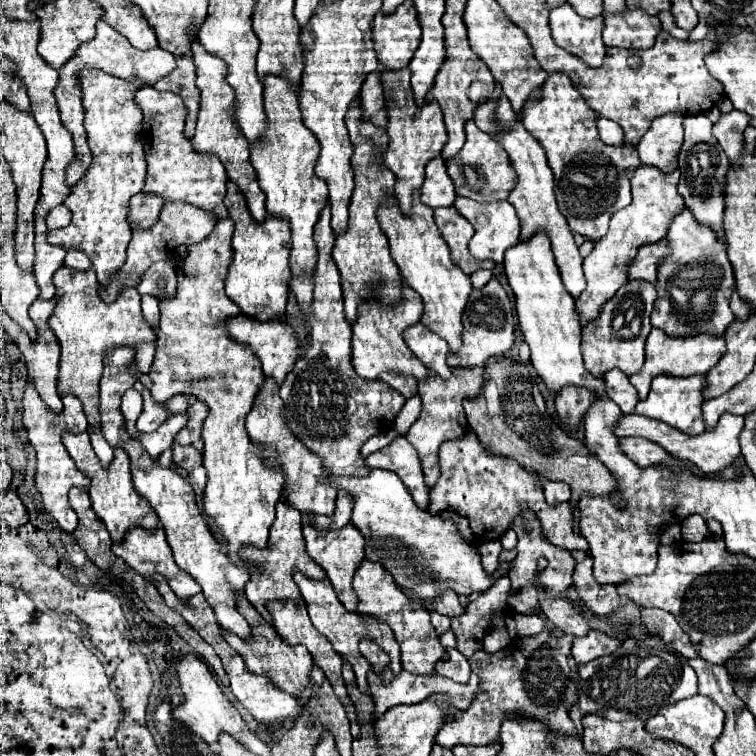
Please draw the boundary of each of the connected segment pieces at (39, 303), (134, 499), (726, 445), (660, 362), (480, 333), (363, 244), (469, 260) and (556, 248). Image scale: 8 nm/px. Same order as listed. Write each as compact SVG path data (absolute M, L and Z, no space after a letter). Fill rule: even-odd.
M37 299L31 309L29 309L29 317L33 319L35 327L37 327L37 339L29 339L27 333L21 333L21 327L15 325L13 321L9 325L5 325L5 331L7 335L11 337L11 341L17 343L17 347L21 349L21 353L25 355L25 361L27 361L27 369L29 373L33 375L33 383L35 383L35 389L39 393L39 397L53 409L53 411L61 411L61 397L57 393L57 373L59 373L59 341L57 337L51 333L47 321L45 321L45 307L55 307L55 299Z
M63 433L63 445L65 449L69 451L71 459L75 461L75 465L79 465L79 469L91 479L91 485L89 485L89 497L91 497L91 503L93 503L93 511L97 513L97 517L107 525L109 533L111 533L111 539L113 543L119 543L123 541L127 529L131 525L145 525L147 529L155 529L159 525L159 519L157 515L151 511L151 505L135 491L133 487L133 479L131 479L131 467L129 467L129 455L117 447L115 449L115 457L111 461L109 467L101 467L91 443L89 443L89 433Z
M633 413L633 415L621 415L621 419L613 427L613 433L617 437L635 435L635 437L649 439L649 441L661 445L669 455L693 463L703 473L717 473L717 471L729 467L741 455L741 447L737 441L741 429L743 429L743 417L733 415L733 413L723 413L721 419L717 421L717 425L709 431L703 431L701 435L687 435L687 433L681 433L679 429L673 429L671 425L663 425L661 421L653 421L649 417L641 417L641 415Z
M651 329L647 341L645 341L645 365L641 367L641 371L637 371L635 375L631 375L631 383L639 393L639 399L645 399L649 393L649 385L653 381L653 377L657 375L673 375L673 377L691 377L691 375L705 375L709 373L709 369L713 369L713 365L717 365L717 361L721 359L721 355L725 353L725 339L723 335L711 335L711 333L699 333L699 335L691 335L691 337L669 337L665 335L665 331L661 329Z
M493 277L483 289L479 291L471 291L469 303L463 311L463 347L455 353L449 351L447 355L447 363L451 367L483 367L485 361L489 357L501 357L505 355L515 341L515 315L511 309L511 301L505 293L505 289L501 287L501 283Z
M359 97L353 101L349 113L345 115L345 125L347 125L347 129L349 129L351 143L353 143L351 169L353 169L353 179L355 179L355 191L353 191L351 201L349 201L349 223L347 223L347 229L345 229L345 231L337 237L337 241L335 241L333 259L335 259L337 269L339 269L339 273L341 273L341 287L343 287L343 297L345 297L345 315L347 315L347 319L353 323L355 317L357 317L357 307L359 307L365 299L371 299L371 295L381 295L379 299L381 299L383 305L395 305L395 303L399 303L399 301L401 301L401 287L399 287L401 277L399 277L397 265L393 263L393 259L391 259L391 255L389 255L387 237L385 237L385 233L381 231L381 227L377 225L377 207L379 207L379 203L383 201L383 197L385 197L387 193L393 193L393 185L395 185L393 173L389 173L387 169L381 167L383 151L385 151L387 145L389 145L387 131L375 127L375 125L369 123L369 121L363 121Z
M455 207L437 209L435 211L435 223L437 223L443 239L449 245L453 263L463 273L471 275L477 269L493 269L495 267L493 261L479 261L479 259L471 257L467 243L473 237L473 227L469 225L469 221L465 221L465 217L461 217L461 213L457 213Z
M501 97L497 113L495 113L497 125L501 127L501 131L495 135L495 139L501 143L501 147L509 153L513 167L517 171L517 187L511 191L509 195L509 203L515 207L515 213L521 221L521 241L529 239L533 233L537 231L545 231L551 239L553 245L553 253L555 253L555 261L557 267L561 271L563 283L567 287L567 291L573 295L573 299L579 297L579 293L585 289L585 277L583 277L583 269L581 269L581 255L579 255L579 247L573 241L573 233L569 231L569 227L565 225L565 217L561 217L559 209L557 209L557 201L555 201L555 193L553 193L553 171L547 165L547 157L543 147L539 145L537 139L533 139L525 127L517 121L515 111L511 109L511 103Z

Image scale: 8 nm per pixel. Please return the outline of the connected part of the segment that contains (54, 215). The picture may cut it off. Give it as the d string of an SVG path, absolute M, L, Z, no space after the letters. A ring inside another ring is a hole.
M55 207L55 209L51 209L51 211L47 213L45 221L47 221L49 231L53 231L53 229L63 229L63 227L67 227L67 225L71 223L71 213L69 213L69 209L65 209L65 207Z

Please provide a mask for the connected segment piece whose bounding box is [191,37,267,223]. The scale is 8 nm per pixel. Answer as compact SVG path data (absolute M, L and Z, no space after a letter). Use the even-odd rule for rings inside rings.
M197 37L191 43L191 51L195 57L195 65L197 65L197 87L201 89L201 109L199 109L197 133L191 139L193 147L199 153L217 153L228 178L233 183L237 183L237 187L243 191L251 215L261 223L265 219L265 213L267 213L265 193L261 191L257 181L257 173L249 161L249 143L245 141L245 135L241 133L241 129L237 129L237 123L235 123L235 109L233 109L235 107L235 93L233 93L233 89L229 89L229 83L225 81L227 65L219 57L213 57L211 53L207 53L201 47Z

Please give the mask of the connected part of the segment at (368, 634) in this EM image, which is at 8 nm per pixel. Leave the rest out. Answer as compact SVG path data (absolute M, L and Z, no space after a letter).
M297 571L297 573L293 575L293 579L295 579L295 583L297 583L297 587L299 587L299 591L301 591L305 603L307 603L309 617L311 617L315 629L317 629L319 633L323 633L323 635L331 641L331 645L337 649L337 653L351 663L351 667L353 667L353 671L355 671L355 677L357 677L357 687L361 687L363 693L369 693L367 673L371 671L371 665L369 665L369 661L359 653L359 641L361 641L361 639L371 639L371 641L375 641L375 643L377 643L381 649L385 649L387 655L391 657L389 669L391 669L393 673L399 673L399 671L401 671L399 645L397 645L397 641L395 641L395 637L393 637L393 631L391 631L391 627L389 627L387 623L383 623L383 621L379 621L379 619L375 621L375 619L369 617L369 615L365 617L365 615L357 615L355 611L343 609L341 601L337 599L337 595L335 595L335 591L333 591L333 585L331 585L331 581L329 581L327 577L325 577L323 581L313 581L313 579L309 579L309 577L305 577L305 575L301 575L301 573Z

